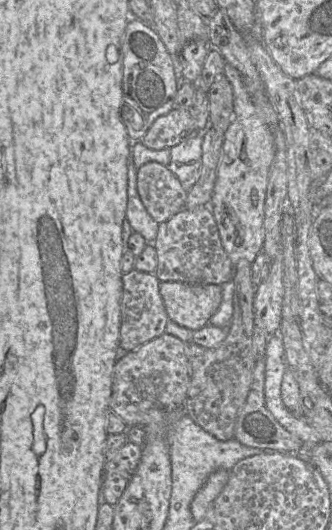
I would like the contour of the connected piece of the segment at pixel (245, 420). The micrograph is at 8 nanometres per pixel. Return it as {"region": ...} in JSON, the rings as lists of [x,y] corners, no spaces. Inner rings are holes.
{"region":[[[265,357],[255,362],[252,384],[248,397],[242,407],[235,424],[234,438],[240,443],[262,450],[276,450],[278,452],[299,452],[303,442],[297,436],[288,432],[268,410],[265,402]]]}

